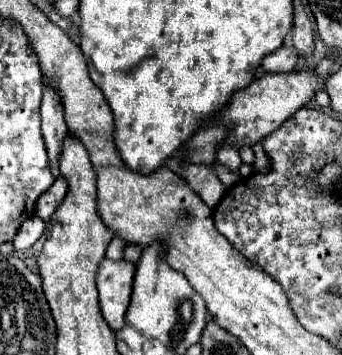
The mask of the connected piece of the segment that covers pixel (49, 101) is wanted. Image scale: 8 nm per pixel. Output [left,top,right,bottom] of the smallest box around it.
[41,85,67,179]

